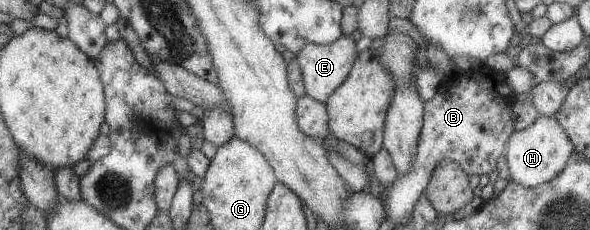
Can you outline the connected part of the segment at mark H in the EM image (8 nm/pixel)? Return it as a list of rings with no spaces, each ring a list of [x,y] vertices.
[[[538,116],[522,130],[514,130],[509,137],[504,157],[510,181],[526,187],[536,187],[556,177],[567,166],[574,146],[554,116]]]

